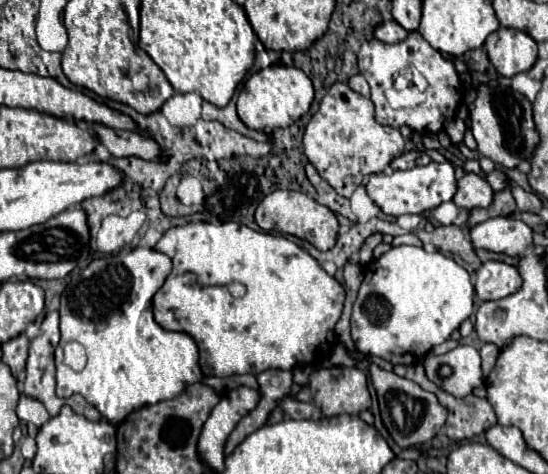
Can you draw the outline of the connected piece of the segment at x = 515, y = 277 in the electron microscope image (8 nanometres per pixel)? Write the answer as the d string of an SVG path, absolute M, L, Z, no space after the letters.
M489 260L489 262L483 262L481 268L477 270L475 292L479 300L501 300L517 292L521 284L523 284L523 278L515 266Z

